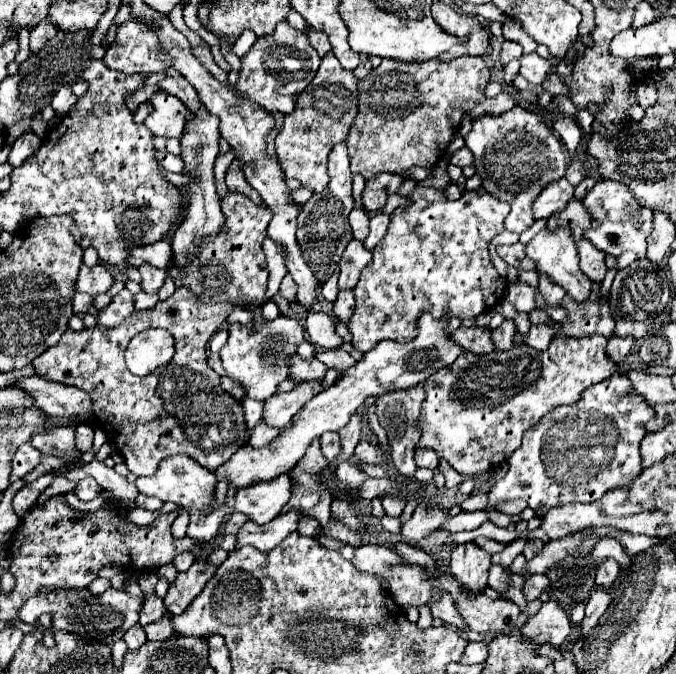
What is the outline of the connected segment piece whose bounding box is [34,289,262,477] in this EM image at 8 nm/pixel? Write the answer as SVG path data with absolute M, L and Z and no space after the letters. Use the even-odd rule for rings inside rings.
M176 289L166 301L158 301L154 309L134 311L114 329L102 325L82 331L68 329L52 349L36 357L34 369L48 381L74 385L90 395L98 425L108 433L108 443L124 457L134 475L148 477L156 473L158 463L176 453L184 453L202 467L216 471L248 441L244 409L232 395L222 391L218 373L206 363L206 343L224 327L234 307L262 309L262 305L200 305L188 289ZM144 327L168 329L176 341L176 353L162 371L156 369L146 377L138 377L126 369L124 351L134 333Z

